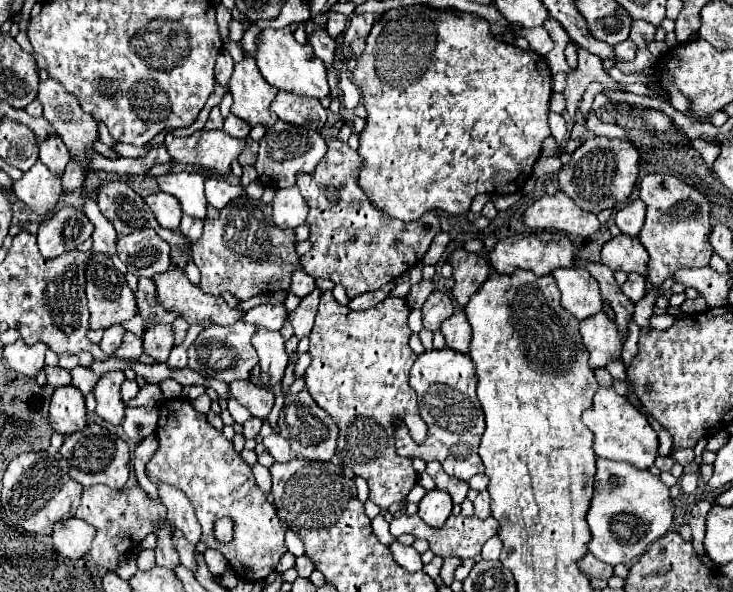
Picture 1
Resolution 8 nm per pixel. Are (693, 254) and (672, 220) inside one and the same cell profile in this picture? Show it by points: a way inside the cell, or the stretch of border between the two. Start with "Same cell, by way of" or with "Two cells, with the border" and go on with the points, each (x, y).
Same cell, by way of (692, 254)

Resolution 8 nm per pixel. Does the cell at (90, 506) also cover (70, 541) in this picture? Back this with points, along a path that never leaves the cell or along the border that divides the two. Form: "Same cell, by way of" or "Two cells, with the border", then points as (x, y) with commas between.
Two cells, with the border (75, 515), (77, 518), (83, 519), (85, 522), (88, 522), (96, 530), (95, 538), (93, 538), (93, 543), (91, 544), (88, 556)

